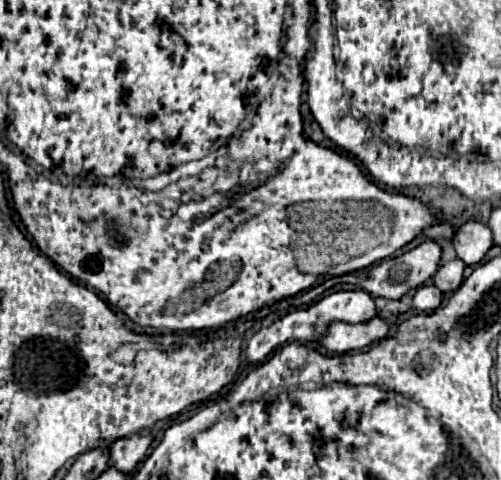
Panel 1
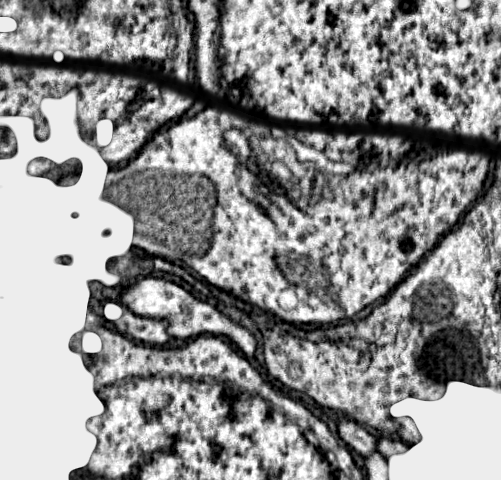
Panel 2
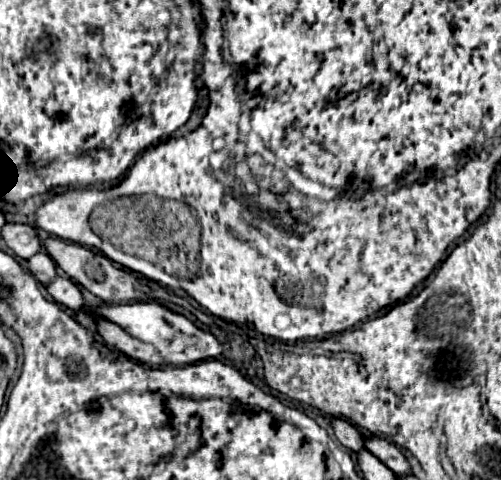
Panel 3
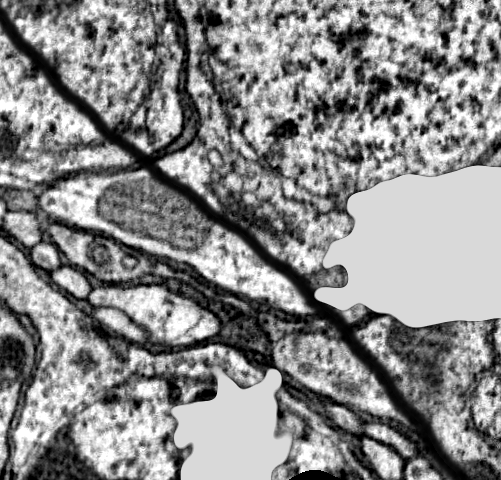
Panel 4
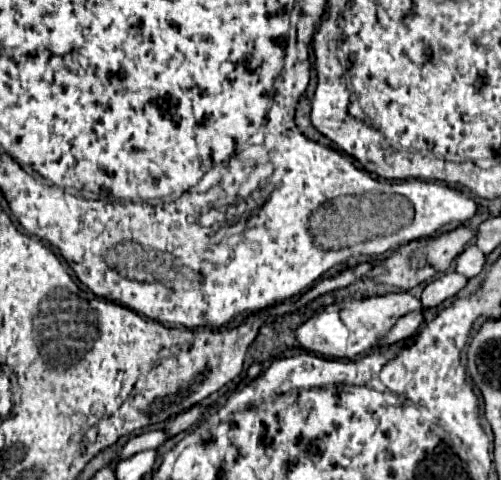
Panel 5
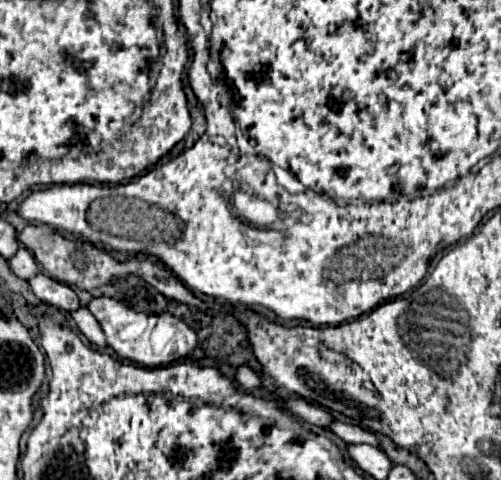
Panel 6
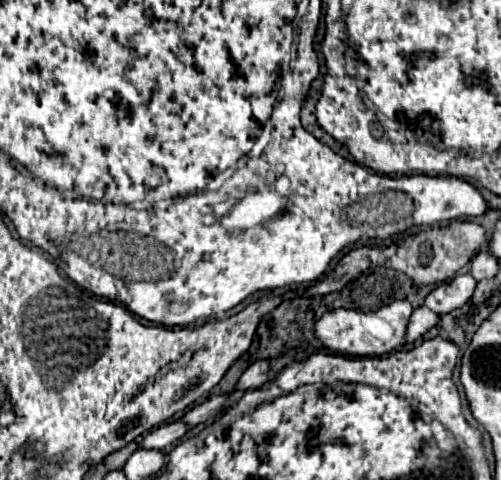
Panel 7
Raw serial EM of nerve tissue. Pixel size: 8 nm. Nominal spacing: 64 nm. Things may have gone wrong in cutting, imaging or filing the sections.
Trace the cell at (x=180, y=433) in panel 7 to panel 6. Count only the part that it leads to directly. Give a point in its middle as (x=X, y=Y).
(x=350, y=434)

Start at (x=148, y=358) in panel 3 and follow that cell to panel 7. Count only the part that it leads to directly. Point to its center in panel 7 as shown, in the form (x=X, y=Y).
(x=424, y=319)

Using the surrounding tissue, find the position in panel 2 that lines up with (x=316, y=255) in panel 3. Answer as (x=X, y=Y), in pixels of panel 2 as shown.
(x=326, y=236)

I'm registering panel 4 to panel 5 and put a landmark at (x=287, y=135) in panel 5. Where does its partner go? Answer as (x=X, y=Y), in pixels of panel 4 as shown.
(x=203, y=145)

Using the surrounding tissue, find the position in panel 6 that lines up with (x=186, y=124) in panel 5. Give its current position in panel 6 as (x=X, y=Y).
(x=312, y=124)

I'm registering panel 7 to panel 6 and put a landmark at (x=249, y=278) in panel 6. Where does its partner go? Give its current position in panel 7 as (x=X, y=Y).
(x=265, y=273)

